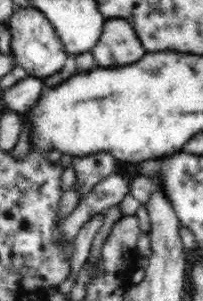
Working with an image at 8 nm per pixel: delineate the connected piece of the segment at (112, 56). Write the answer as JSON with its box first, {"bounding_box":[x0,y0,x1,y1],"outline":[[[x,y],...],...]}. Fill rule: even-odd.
{"bounding_box":[91,18,146,68],"outline":[[[110,18],[103,23],[101,38],[91,52],[98,66],[105,68],[133,64],[146,54],[133,23],[123,18]]]}

